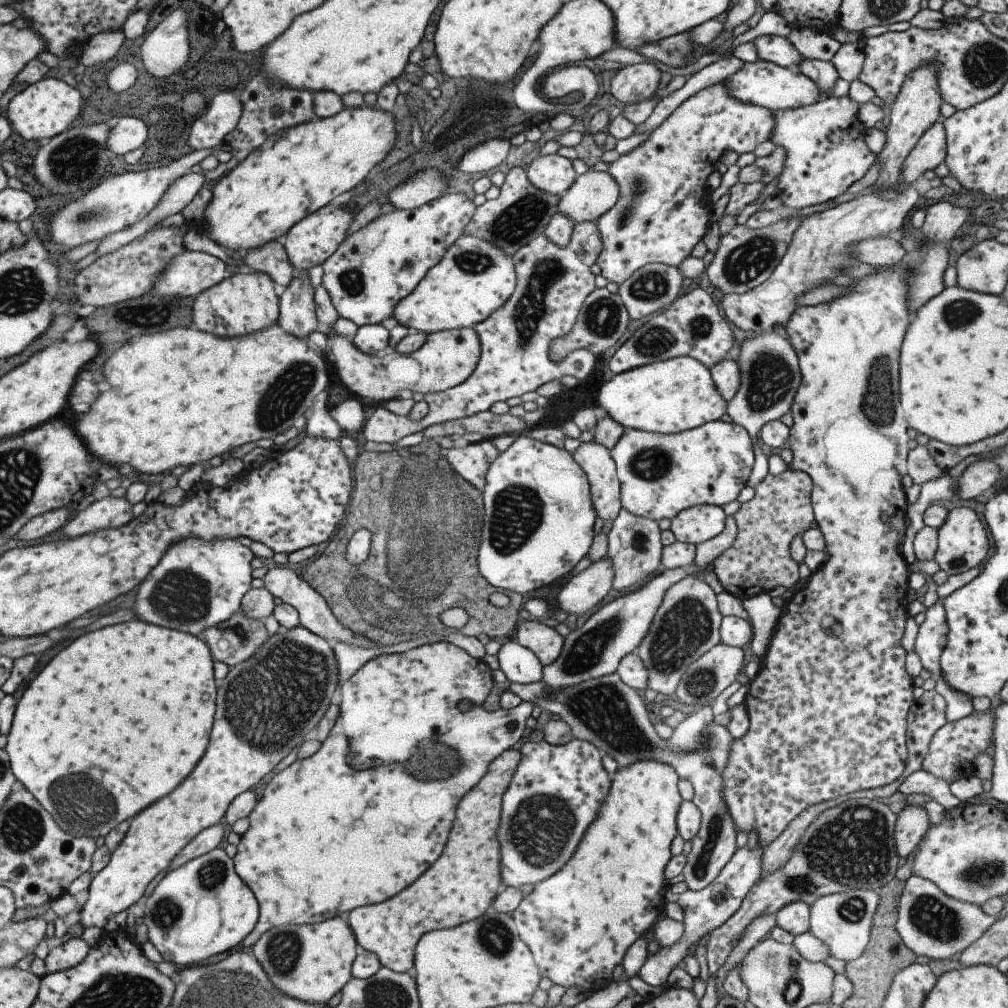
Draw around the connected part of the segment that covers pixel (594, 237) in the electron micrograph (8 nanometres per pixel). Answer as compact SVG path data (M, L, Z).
M596 221L574 223L568 247L585 266L591 266L601 250Z

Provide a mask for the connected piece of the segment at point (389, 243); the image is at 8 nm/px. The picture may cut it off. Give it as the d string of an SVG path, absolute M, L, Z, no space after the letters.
M461 192L450 193L438 195L423 206L411 210L393 209L377 216L357 232L349 233L337 246L337 250L320 264L321 285L327 291L338 316L350 320L358 327L379 324L382 320L391 318L397 302L413 292L413 288L421 282L425 273L435 266L443 258L447 248L463 235L463 228L473 214L475 205L471 200Z

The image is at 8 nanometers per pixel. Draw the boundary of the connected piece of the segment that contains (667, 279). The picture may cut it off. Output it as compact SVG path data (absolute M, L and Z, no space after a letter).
M649 263L638 268L620 285L618 295L631 320L667 308L681 290L683 277L677 267Z

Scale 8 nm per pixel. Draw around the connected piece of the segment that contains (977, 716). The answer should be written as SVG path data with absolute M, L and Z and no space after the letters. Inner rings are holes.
M989 710L974 711L955 722L945 722L931 736L927 754L921 762L921 770L939 778L939 780L945 780L948 784L961 777L971 776L975 770L972 763L973 758L983 754L992 740L993 712Z

